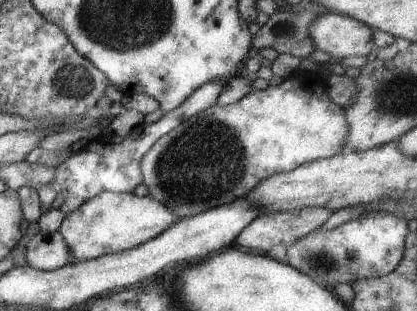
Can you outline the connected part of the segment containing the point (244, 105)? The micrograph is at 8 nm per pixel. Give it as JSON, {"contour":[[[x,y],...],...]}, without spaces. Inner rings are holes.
{"contour":[[[290,75],[283,84],[266,90],[252,89],[238,102],[229,105],[215,104],[171,130],[143,156],[141,171],[148,195],[163,202],[180,218],[229,205],[248,194],[262,179],[276,173],[287,173],[303,164],[351,153],[344,144],[348,132],[344,108],[332,102],[327,94],[317,96],[303,84],[301,78]]]}

